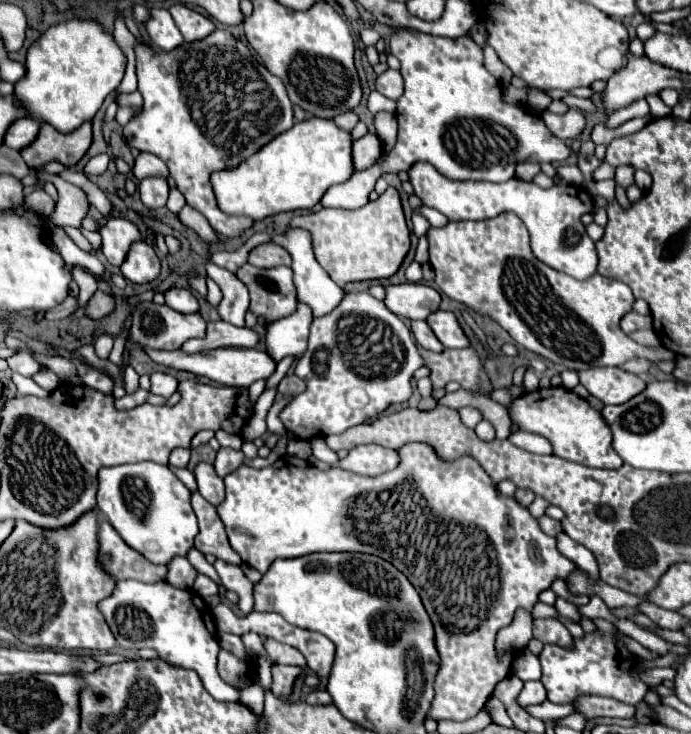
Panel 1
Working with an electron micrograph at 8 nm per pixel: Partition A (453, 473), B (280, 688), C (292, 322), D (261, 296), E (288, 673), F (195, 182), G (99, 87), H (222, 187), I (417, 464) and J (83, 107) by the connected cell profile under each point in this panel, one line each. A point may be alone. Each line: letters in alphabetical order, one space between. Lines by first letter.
A I
B E
C
D
F
G J
H

